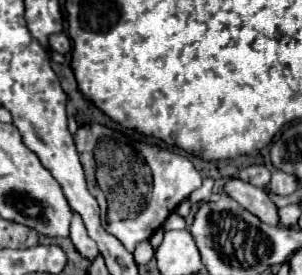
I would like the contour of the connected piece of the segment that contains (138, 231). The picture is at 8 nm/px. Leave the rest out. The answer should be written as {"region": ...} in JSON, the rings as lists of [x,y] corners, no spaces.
{"region":[[[139,141],[137,145],[137,151],[145,157],[145,163],[147,167],[151,169],[153,173],[153,197],[149,201],[149,207],[147,211],[143,211],[141,215],[137,215],[135,219],[125,219],[125,221],[115,221],[115,223],[105,223],[105,229],[115,235],[129,253],[135,251],[135,245],[141,243],[141,241],[147,241],[157,229],[163,227],[165,219],[175,211],[175,207],[185,201],[189,197],[189,193],[193,189],[199,189],[201,187],[201,175],[197,173],[197,169],[193,167],[193,163],[185,157],[185,155],[179,155],[179,153],[171,153],[171,151],[165,151],[157,145],[151,145],[151,143],[145,143],[145,141]]]}

